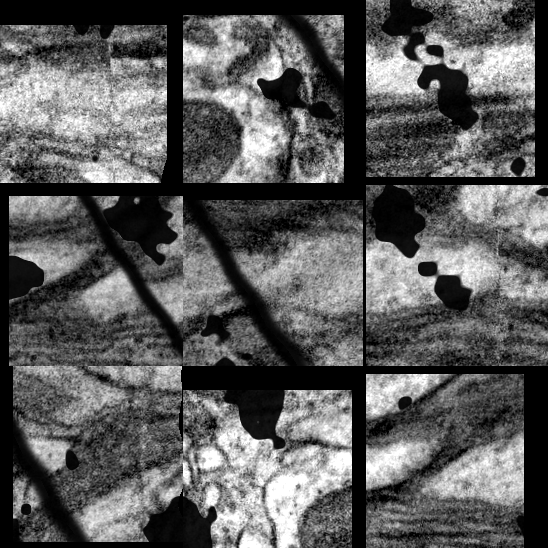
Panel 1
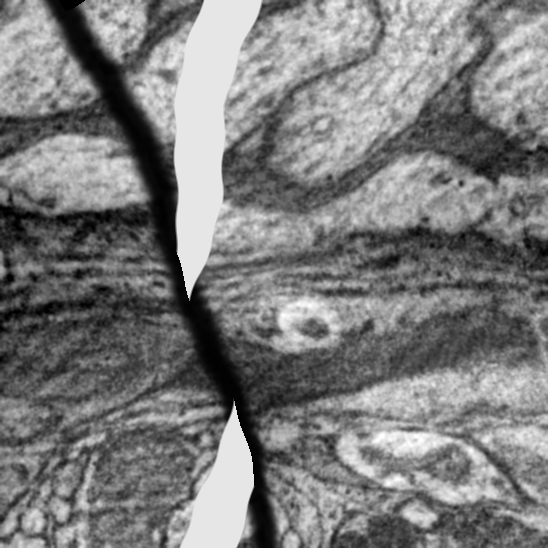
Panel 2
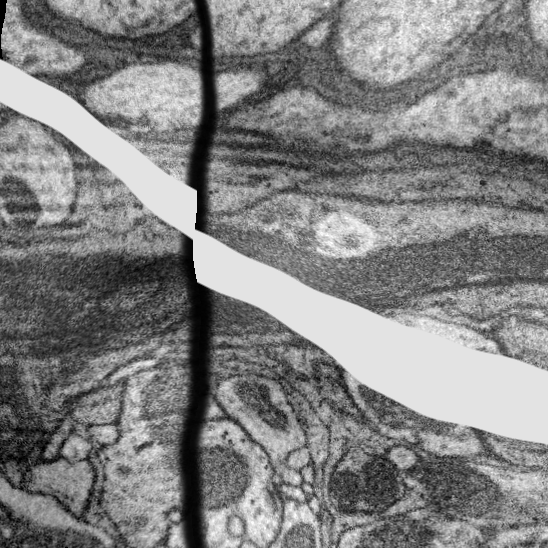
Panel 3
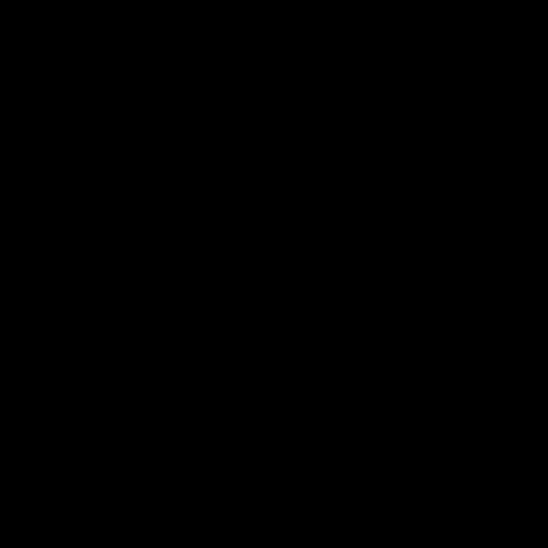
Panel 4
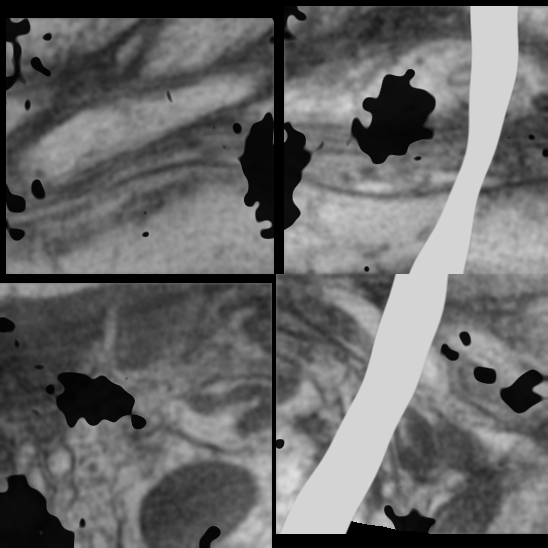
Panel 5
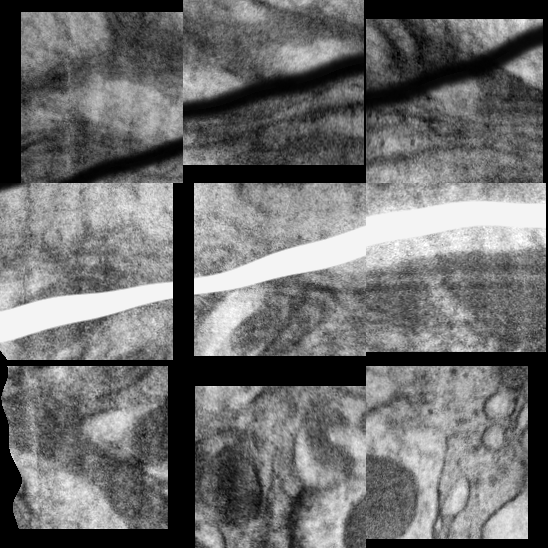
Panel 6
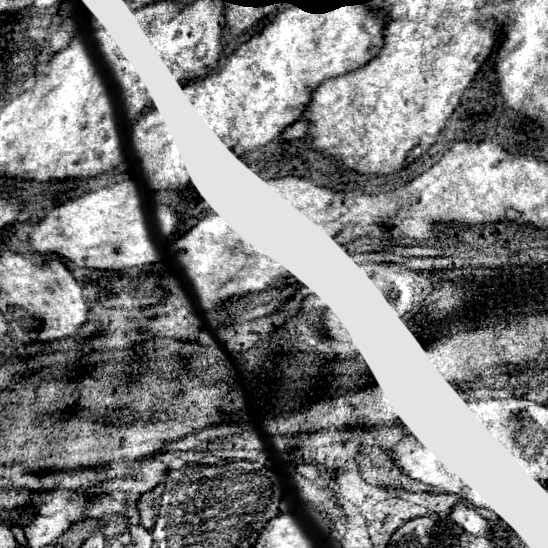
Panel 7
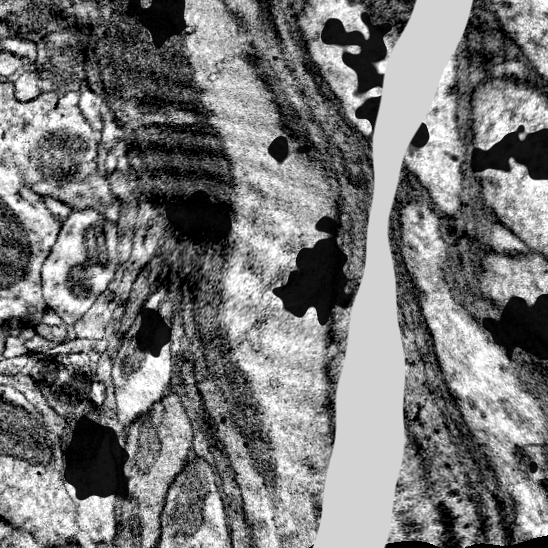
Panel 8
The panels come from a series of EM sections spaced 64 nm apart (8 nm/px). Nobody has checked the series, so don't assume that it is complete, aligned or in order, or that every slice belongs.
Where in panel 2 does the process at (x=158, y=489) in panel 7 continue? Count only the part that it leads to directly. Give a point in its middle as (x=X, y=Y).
(x=68, y=476)

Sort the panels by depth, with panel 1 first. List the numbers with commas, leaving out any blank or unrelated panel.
1, 6, 5, 8, 3, 2, 7

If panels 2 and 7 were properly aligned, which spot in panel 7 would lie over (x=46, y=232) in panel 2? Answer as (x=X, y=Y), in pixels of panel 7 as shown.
(x=117, y=276)

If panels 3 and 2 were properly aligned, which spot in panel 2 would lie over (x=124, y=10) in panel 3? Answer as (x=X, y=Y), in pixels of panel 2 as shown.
(x=49, y=82)

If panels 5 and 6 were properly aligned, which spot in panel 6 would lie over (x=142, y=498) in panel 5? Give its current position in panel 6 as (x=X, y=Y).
(x=412, y=472)

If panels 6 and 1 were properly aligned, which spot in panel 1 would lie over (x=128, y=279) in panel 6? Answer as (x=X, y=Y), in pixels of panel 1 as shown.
(x=8, y=172)

